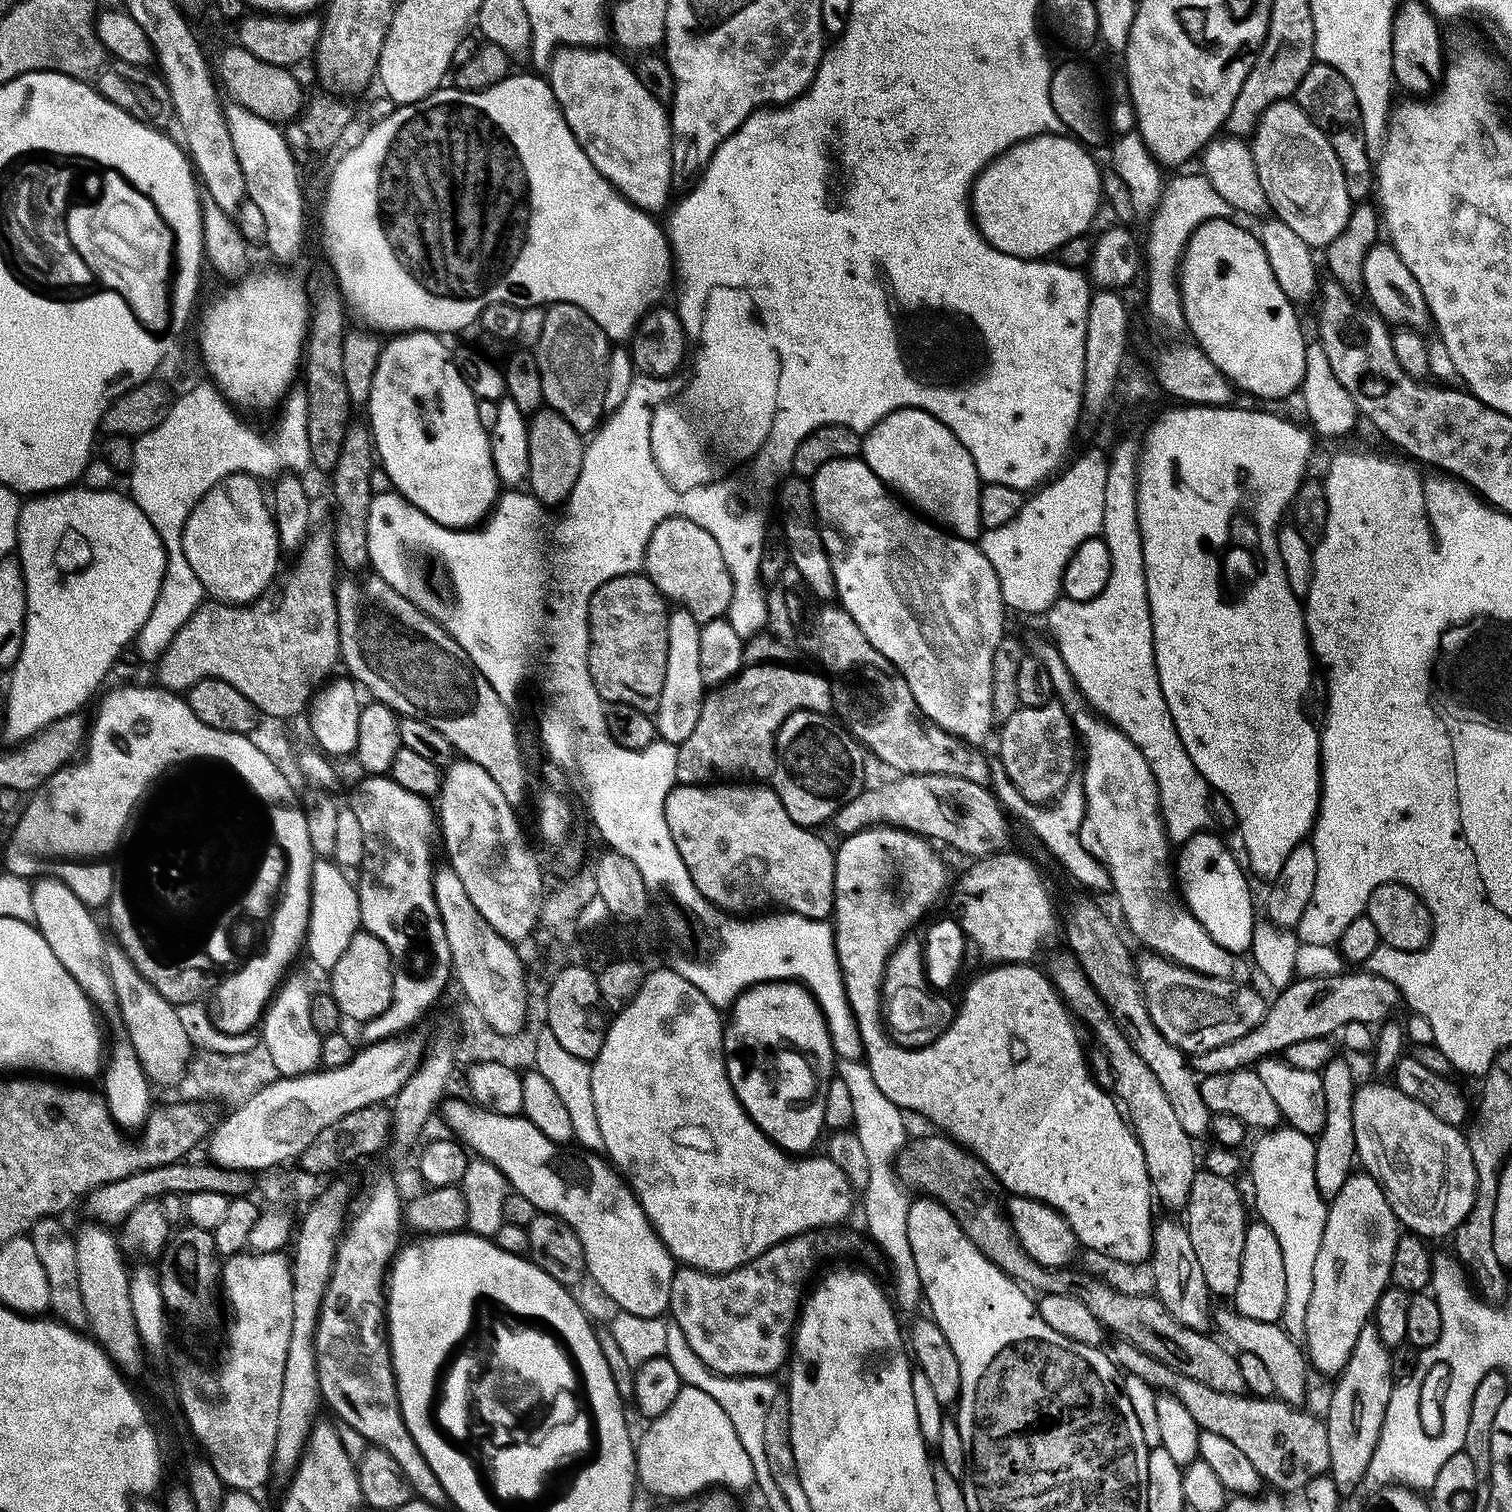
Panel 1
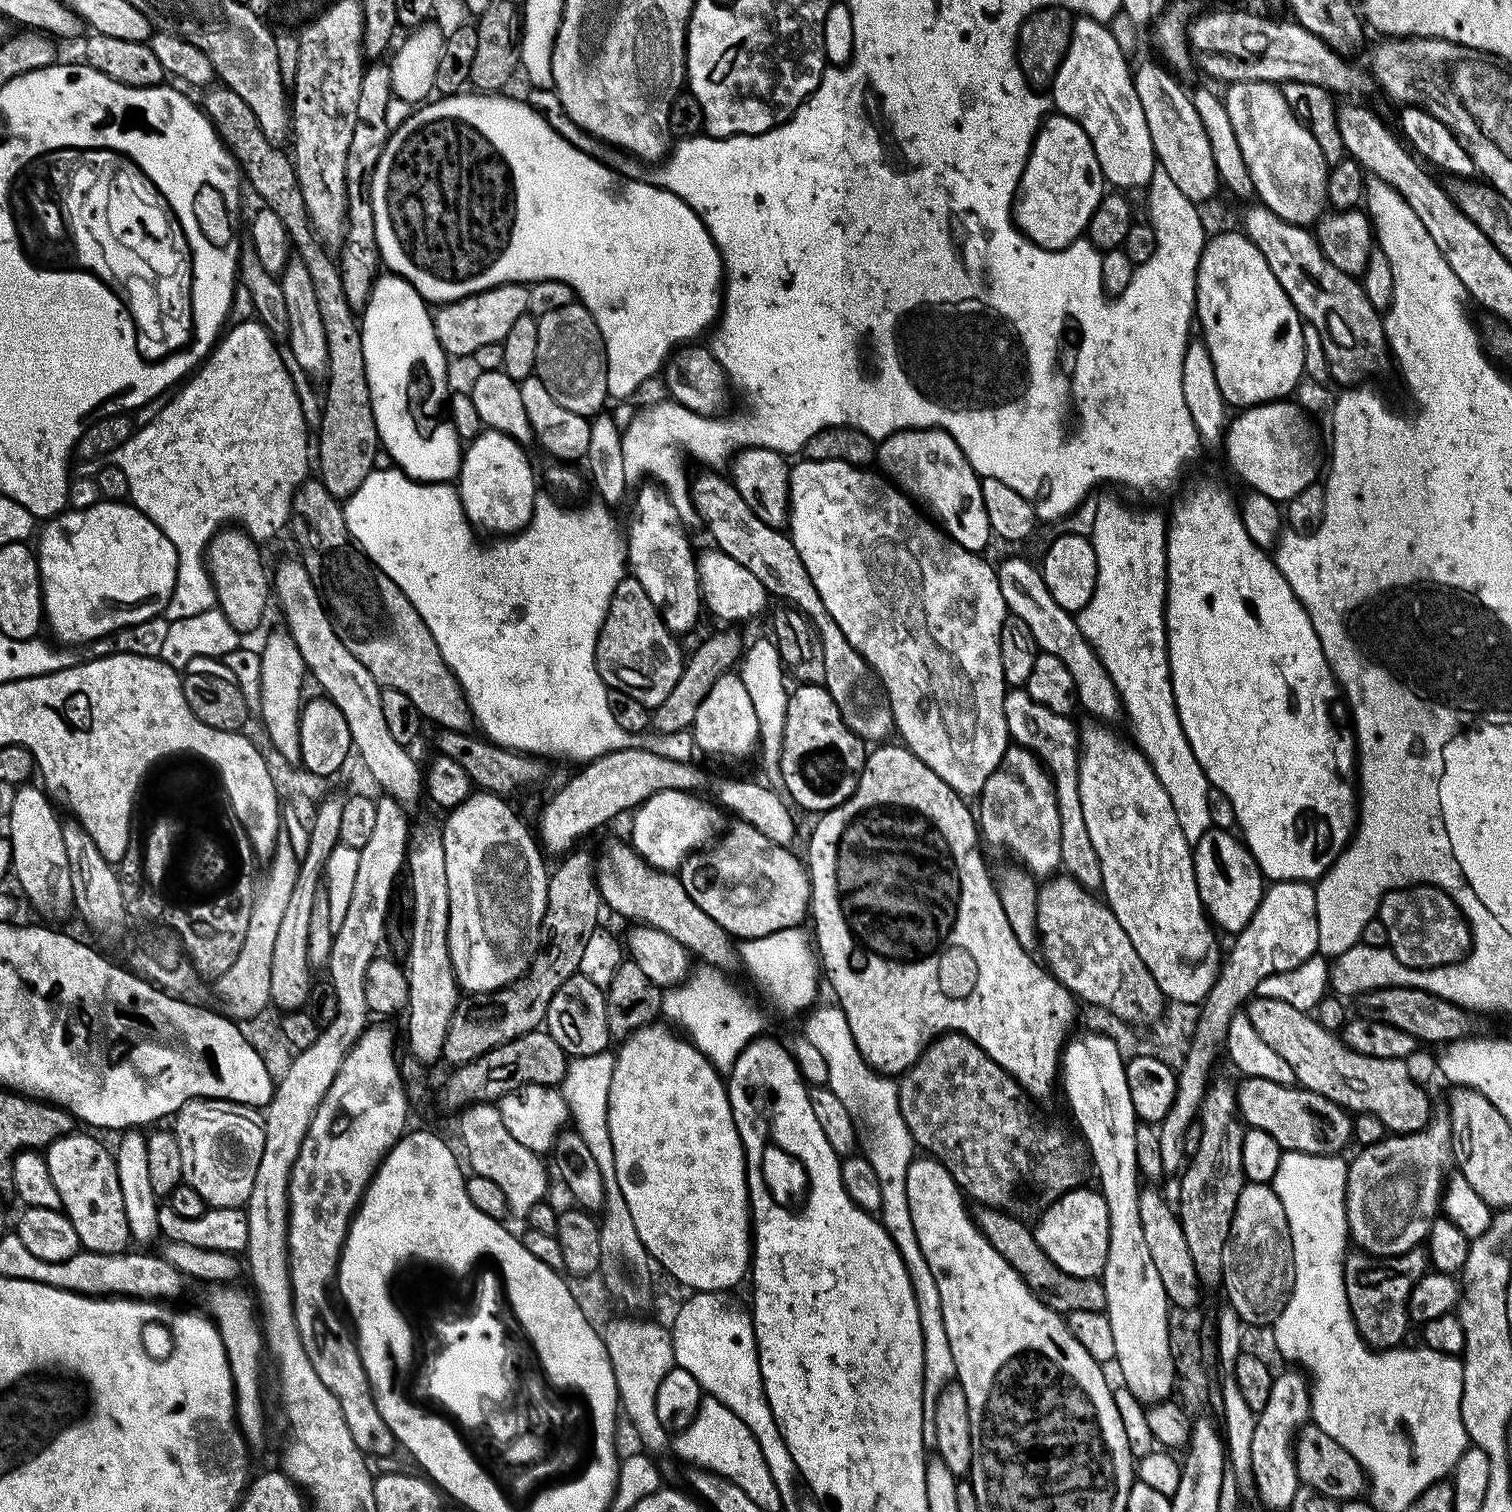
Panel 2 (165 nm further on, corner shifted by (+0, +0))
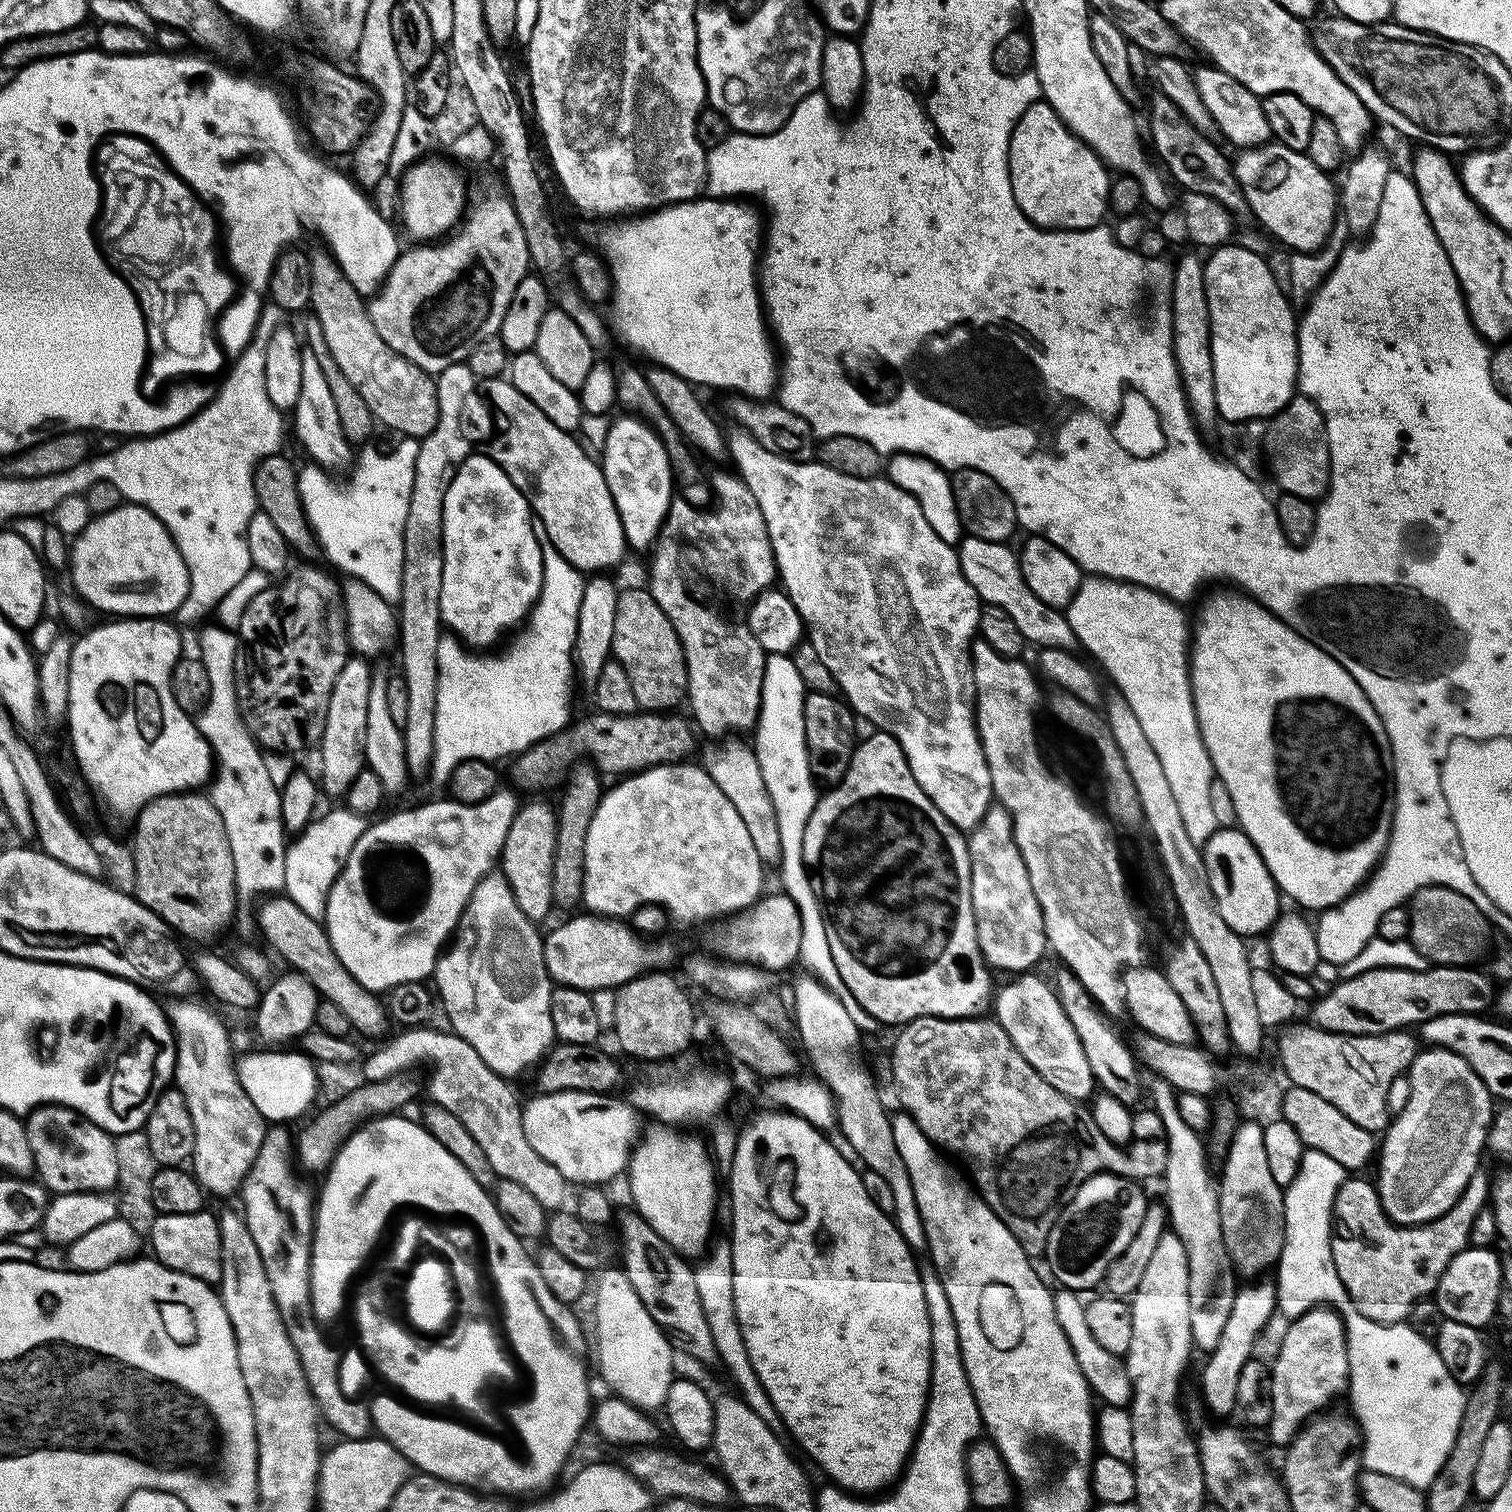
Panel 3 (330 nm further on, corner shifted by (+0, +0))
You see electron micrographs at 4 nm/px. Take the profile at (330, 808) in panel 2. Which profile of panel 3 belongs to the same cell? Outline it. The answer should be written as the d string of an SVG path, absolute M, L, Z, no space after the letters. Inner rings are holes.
M362 656L349 657L335 680L327 707L326 726L318 741L322 760L322 776L318 778L321 791L332 798L347 794L355 778L365 769L364 738L366 736L366 711L372 685L373 667Z

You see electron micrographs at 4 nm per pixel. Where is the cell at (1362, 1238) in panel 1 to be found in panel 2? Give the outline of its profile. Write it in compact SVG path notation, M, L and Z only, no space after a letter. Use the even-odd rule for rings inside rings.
M1436 1114L1421 1132L1392 1134L1364 1148L1348 1164L1346 1178L1346 1218L1351 1243L1370 1256L1397 1256L1427 1241L1432 1221L1441 1211L1442 1189L1453 1167L1451 1122L1447 1115Z

